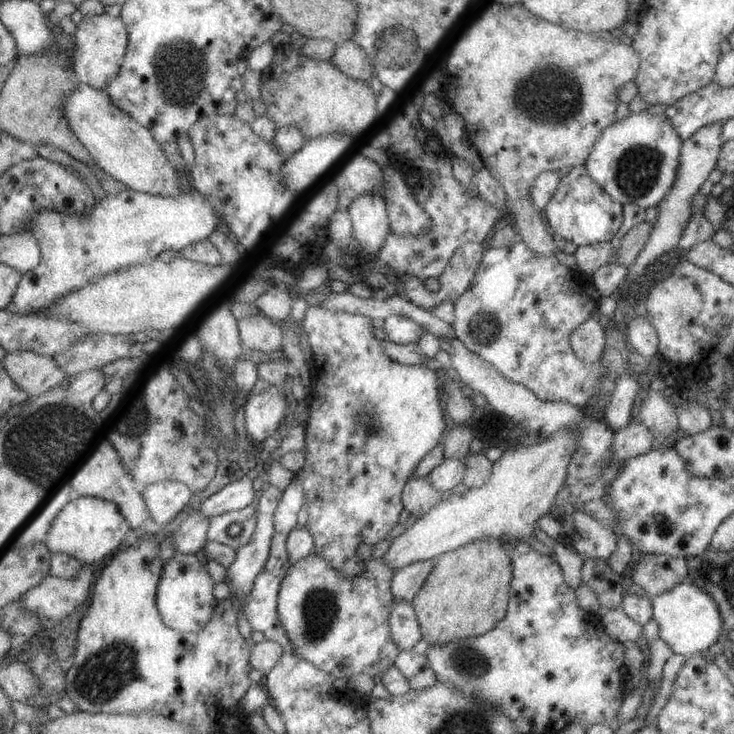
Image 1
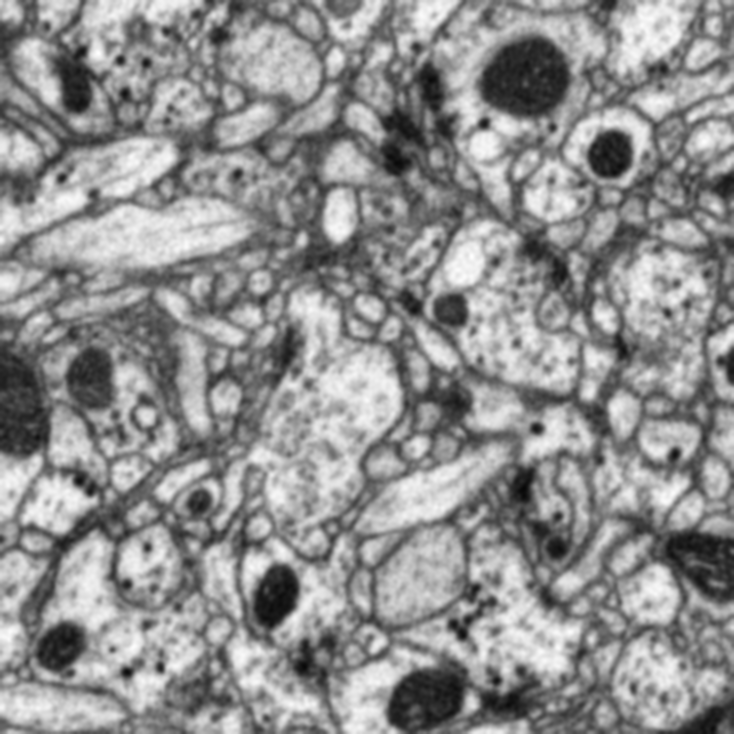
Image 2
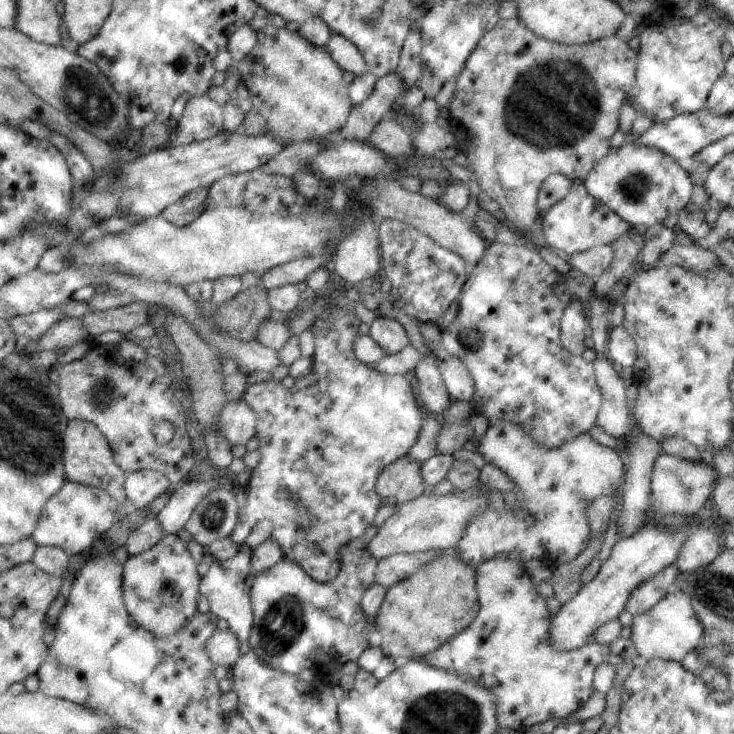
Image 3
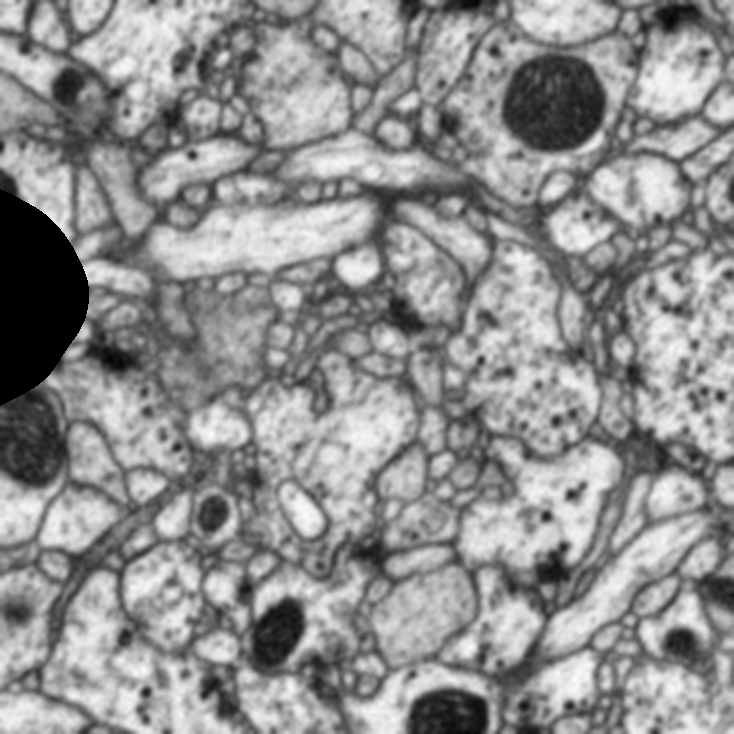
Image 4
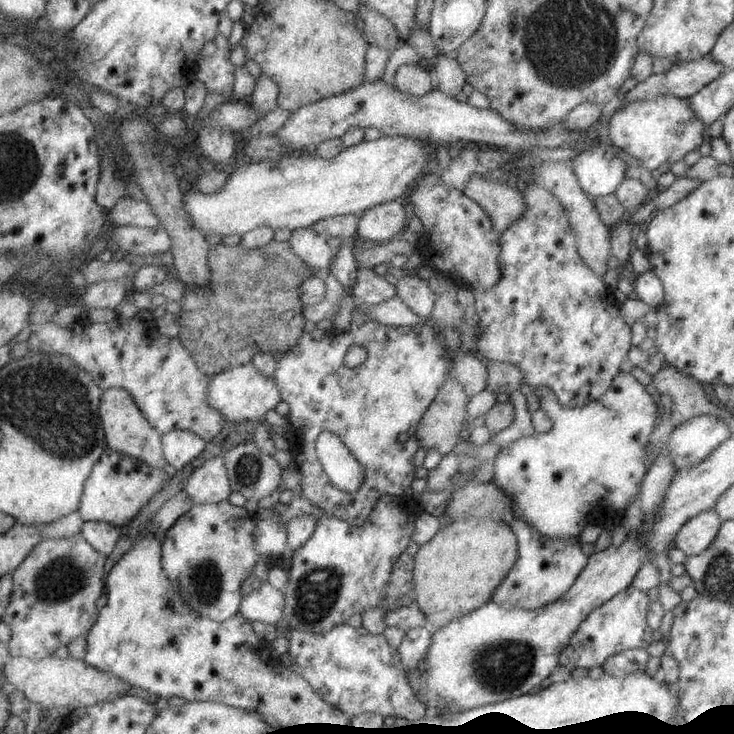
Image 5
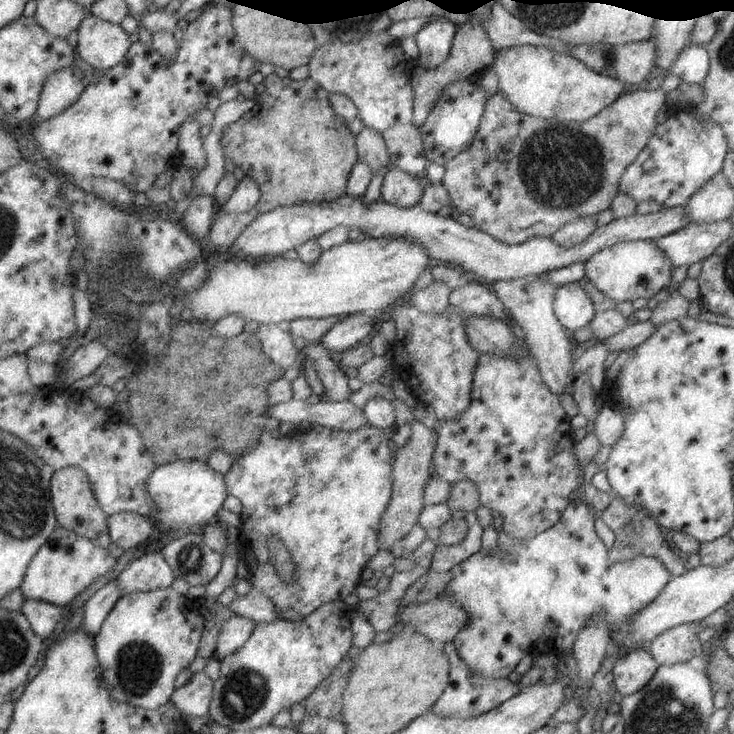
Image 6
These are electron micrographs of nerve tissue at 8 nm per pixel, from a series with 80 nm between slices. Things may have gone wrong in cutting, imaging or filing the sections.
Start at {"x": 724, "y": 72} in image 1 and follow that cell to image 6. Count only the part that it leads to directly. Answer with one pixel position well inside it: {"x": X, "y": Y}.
{"x": 714, "y": 202}

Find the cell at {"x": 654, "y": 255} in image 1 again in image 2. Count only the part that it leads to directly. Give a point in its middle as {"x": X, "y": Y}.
{"x": 670, "y": 135}

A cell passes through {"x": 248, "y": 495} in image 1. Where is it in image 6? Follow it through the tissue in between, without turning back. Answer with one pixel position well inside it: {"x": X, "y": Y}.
{"x": 151, "y": 573}

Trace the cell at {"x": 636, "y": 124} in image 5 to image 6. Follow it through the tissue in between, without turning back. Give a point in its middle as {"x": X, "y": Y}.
{"x": 634, "y": 271}

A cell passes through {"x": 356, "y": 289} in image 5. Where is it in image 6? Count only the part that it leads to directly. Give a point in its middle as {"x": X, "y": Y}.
{"x": 333, "y": 378}

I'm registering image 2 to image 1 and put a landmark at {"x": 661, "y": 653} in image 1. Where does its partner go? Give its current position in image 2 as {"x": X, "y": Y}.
{"x": 615, "y": 629}

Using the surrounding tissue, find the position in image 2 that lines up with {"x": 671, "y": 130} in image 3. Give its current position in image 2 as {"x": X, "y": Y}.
{"x": 645, "y": 97}

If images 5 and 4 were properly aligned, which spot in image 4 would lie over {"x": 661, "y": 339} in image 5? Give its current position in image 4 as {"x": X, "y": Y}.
{"x": 631, "y": 403}

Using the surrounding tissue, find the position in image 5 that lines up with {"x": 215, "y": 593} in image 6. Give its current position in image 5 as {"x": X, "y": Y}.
{"x": 276, "y": 499}

